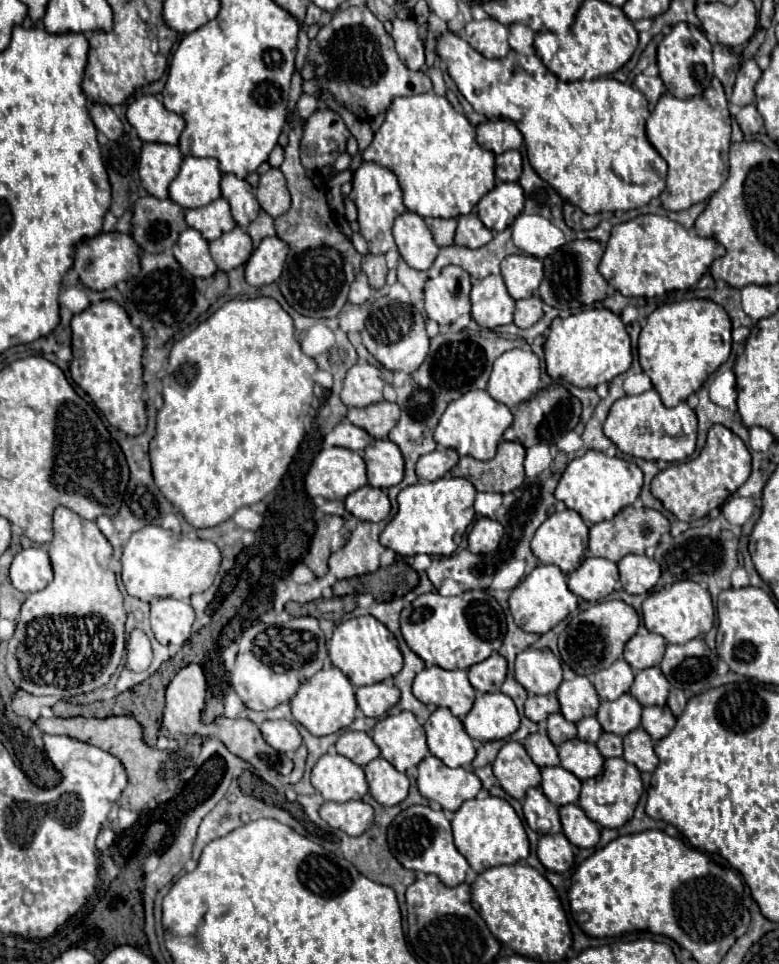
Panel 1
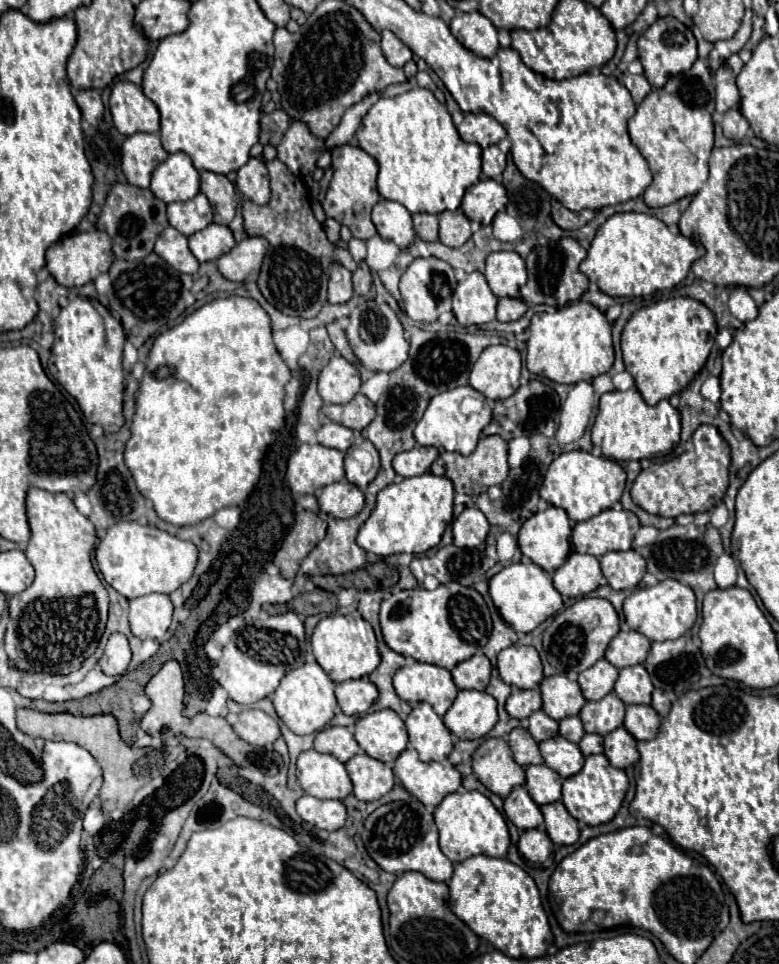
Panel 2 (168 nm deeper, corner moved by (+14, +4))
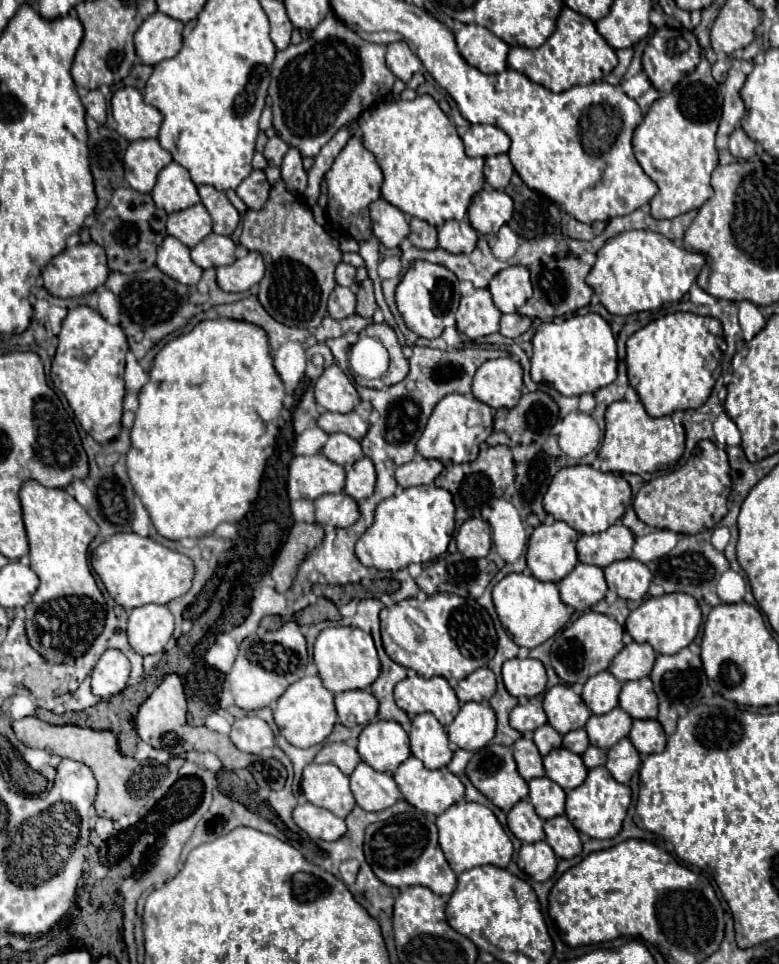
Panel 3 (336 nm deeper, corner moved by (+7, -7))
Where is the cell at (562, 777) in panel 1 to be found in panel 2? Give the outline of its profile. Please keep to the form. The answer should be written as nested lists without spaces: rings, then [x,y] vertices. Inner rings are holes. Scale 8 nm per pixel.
[[[527,765],[525,773],[527,773],[525,787],[529,789],[529,785],[531,785],[529,795],[533,797],[533,801],[539,807],[547,805],[547,803],[555,803],[561,799],[563,777],[559,773],[555,773],[547,765]]]

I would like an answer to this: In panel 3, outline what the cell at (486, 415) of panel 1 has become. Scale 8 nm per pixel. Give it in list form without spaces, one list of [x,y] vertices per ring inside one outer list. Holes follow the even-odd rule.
[[[448,394],[432,410],[428,424],[416,444],[416,450],[424,458],[436,458],[440,462],[472,462],[480,452],[480,444],[492,432],[492,410],[476,400],[472,394]]]

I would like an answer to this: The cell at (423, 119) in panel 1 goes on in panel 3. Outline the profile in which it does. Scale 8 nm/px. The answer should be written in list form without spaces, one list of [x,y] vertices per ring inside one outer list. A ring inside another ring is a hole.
[[[428,94],[416,96],[414,100],[394,100],[382,102],[374,108],[368,108],[360,114],[358,126],[362,132],[364,146],[376,156],[376,162],[384,174],[382,182],[382,198],[390,204],[398,206],[412,218],[420,218],[436,228],[440,228],[448,220],[462,220],[466,216],[468,204],[474,194],[484,188],[484,160],[468,158],[464,154],[462,138],[456,132],[456,126],[448,120],[448,116],[440,110],[436,100]]]

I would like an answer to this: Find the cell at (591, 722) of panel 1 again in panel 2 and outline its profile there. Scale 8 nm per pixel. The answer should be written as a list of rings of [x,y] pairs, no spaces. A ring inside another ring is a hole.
[[[575,715],[575,717],[565,717],[559,721],[559,735],[569,739],[571,743],[579,743],[581,737],[585,735],[583,731],[583,723],[581,719]]]

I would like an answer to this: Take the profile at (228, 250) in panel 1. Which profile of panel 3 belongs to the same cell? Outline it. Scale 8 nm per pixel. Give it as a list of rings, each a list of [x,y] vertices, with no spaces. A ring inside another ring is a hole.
[[[212,232],[198,246],[192,248],[192,260],[204,270],[232,264],[236,260],[234,242],[228,236],[220,236]]]

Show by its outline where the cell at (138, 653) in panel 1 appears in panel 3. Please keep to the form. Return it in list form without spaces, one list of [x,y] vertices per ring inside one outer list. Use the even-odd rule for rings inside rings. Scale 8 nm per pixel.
[[[106,650],[92,670],[92,694],[110,698],[126,688],[130,662],[120,650]]]

